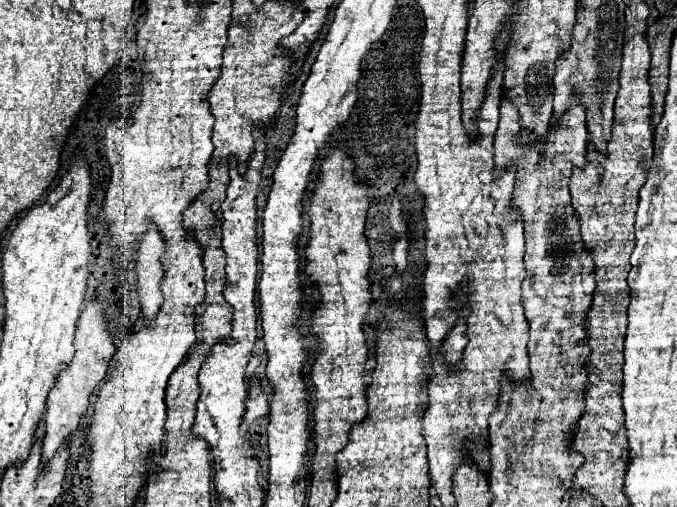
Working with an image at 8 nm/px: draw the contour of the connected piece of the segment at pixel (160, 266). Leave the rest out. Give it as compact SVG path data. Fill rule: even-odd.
M148 229L144 237L140 239L136 253L136 275L138 275L138 299L140 299L140 313L150 323L156 319L156 313L162 309L164 295L162 295L162 281L164 281L164 263L160 261L160 255L164 255L166 241L160 235L160 231Z

